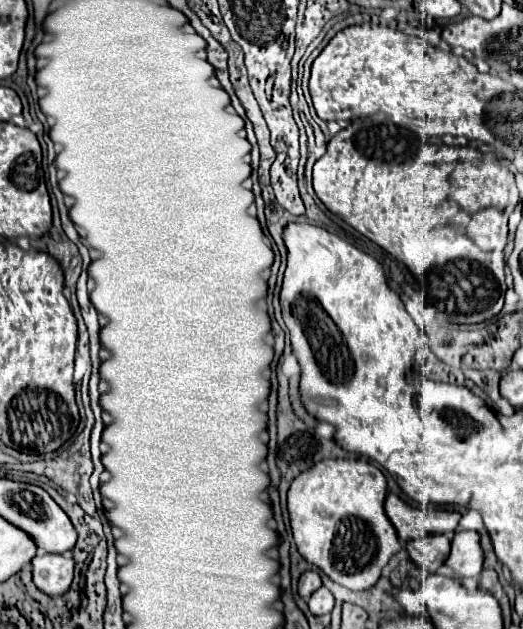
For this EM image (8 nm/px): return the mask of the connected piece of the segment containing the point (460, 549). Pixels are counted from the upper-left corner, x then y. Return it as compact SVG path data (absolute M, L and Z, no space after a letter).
M459 531L451 541L451 553L445 561L459 579L475 577L483 569L483 551L477 531Z

